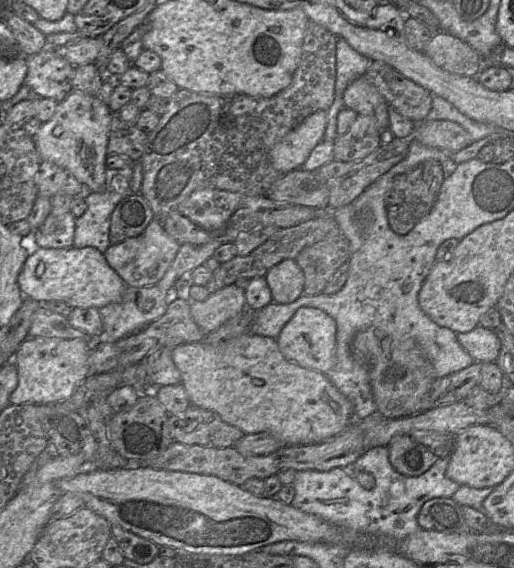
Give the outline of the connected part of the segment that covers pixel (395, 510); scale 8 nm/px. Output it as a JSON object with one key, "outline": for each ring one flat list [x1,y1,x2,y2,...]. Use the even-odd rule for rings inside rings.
{"outline":[[377,446,365,452,344,470,333,468,324,472,297,471,292,483,294,498,291,506,349,530,382,534,399,541,421,529,417,522,418,513,422,505,432,498,453,498,460,506,470,506,482,511,483,502,494,487,473,488,459,485,447,478,445,472,449,460,449,455,439,457,423,474,404,476,391,466,388,448],[360,472,368,472,374,477,373,489,366,490,358,483,356,475]]}

